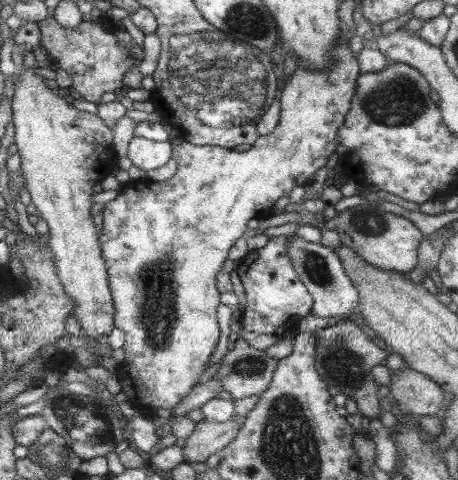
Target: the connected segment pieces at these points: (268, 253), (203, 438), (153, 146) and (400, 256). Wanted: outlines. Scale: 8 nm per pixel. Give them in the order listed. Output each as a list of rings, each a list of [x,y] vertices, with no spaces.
[[[275,236],[263,248],[249,251],[242,257],[235,271],[245,293],[245,309],[239,316],[241,328],[247,332],[272,334],[282,337],[286,331],[296,328],[303,316],[308,316],[313,304],[311,294],[298,277],[286,254],[286,237]]]
[[[234,415],[227,422],[198,421],[195,423],[192,433],[184,440],[182,447],[183,461],[187,463],[201,462],[204,464],[208,456],[211,456],[213,453],[219,453],[222,448],[225,448],[233,440],[241,424],[243,424],[241,420],[235,421]]]
[[[133,137],[127,147],[126,157],[131,164],[144,171],[154,171],[169,162],[173,149],[169,140],[150,141],[141,137]]]
[[[367,202],[339,212],[319,228],[321,231],[325,228],[337,228],[345,232],[351,238],[355,254],[374,268],[407,274],[418,262],[418,247],[422,243],[421,232],[409,220],[385,212],[381,208],[369,208]]]

